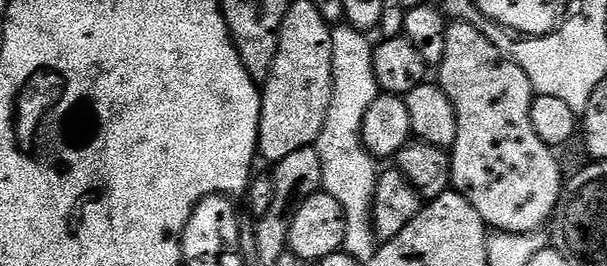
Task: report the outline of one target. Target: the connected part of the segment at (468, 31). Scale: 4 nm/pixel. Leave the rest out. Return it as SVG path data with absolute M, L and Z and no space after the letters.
M452 20L446 30L446 54L438 66L440 89L450 98L458 118L458 138L452 143L452 188L482 218L482 222L496 232L510 232L527 236L549 223L556 214L556 208L564 196L566 172L560 169L557 153L534 131L530 122L530 106L534 99L530 78L515 60L509 60L482 34L461 20Z

